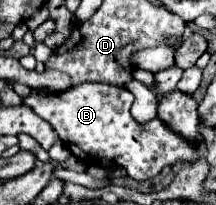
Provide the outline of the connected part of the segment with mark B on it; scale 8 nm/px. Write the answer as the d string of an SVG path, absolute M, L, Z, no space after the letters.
M82 83L68 93L32 89L24 99L36 115L54 127L70 153L86 165L98 165L104 169L122 167L132 179L144 181L156 177L164 167L174 167L178 163L186 165L198 159L198 143L182 139L182 135L166 127L166 123L160 123L158 117L138 123L130 115L132 101L134 95L128 89L106 83Z

